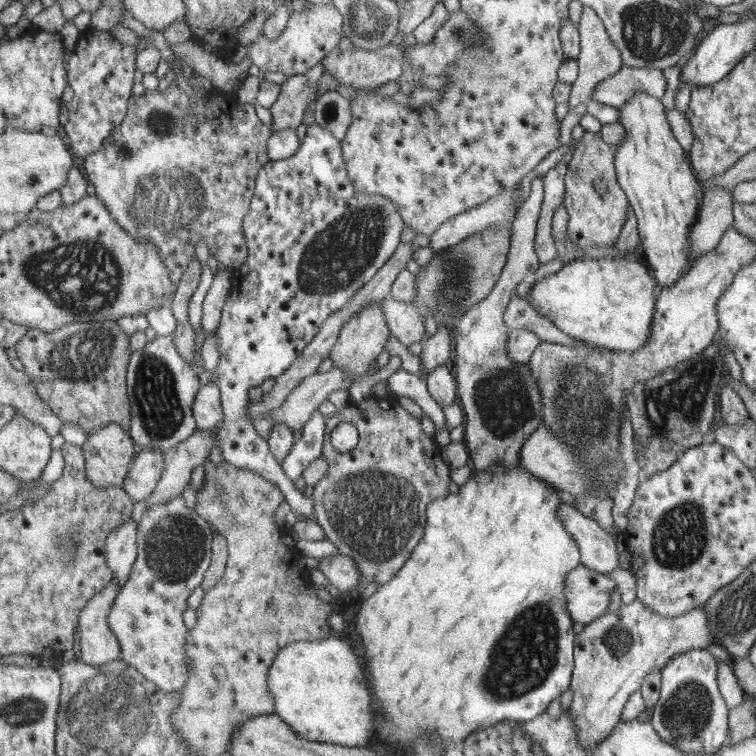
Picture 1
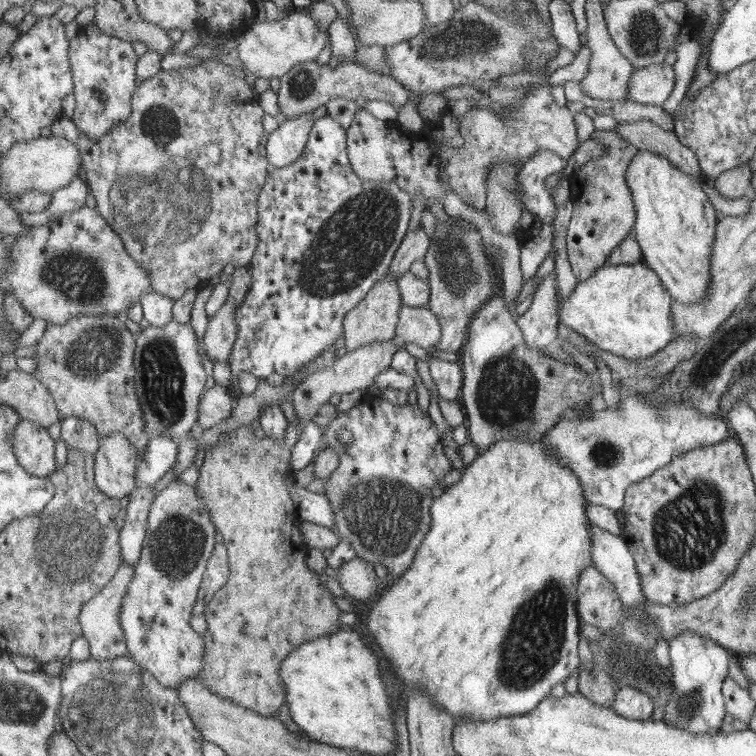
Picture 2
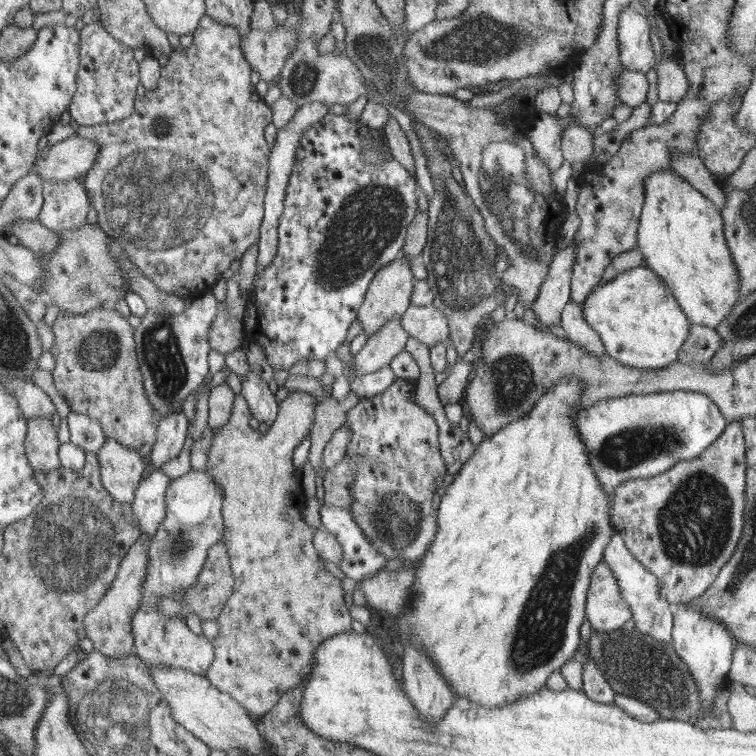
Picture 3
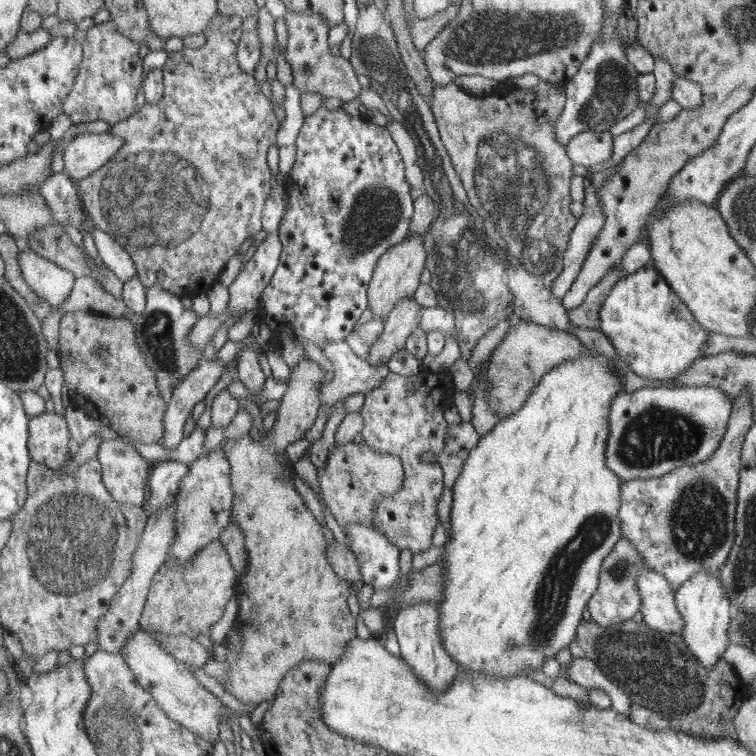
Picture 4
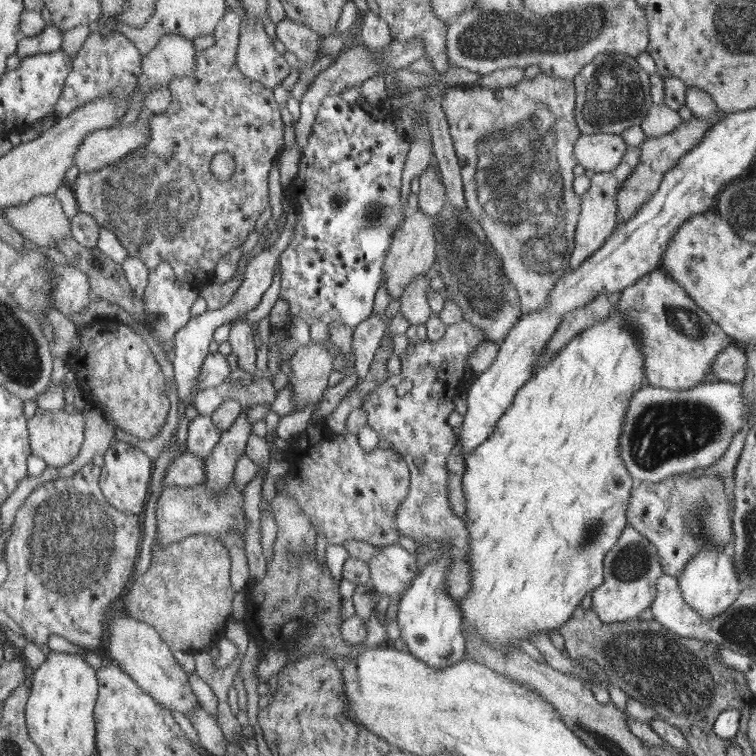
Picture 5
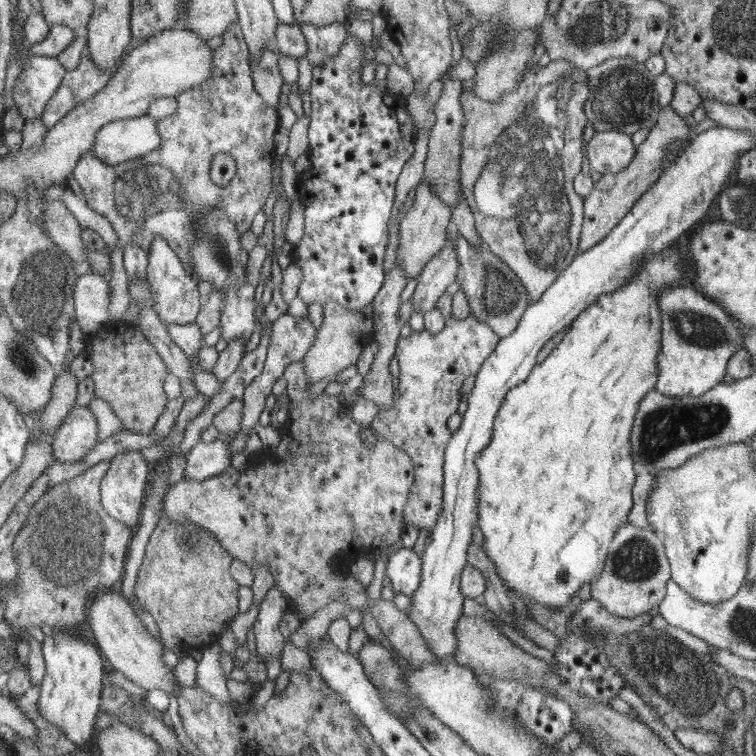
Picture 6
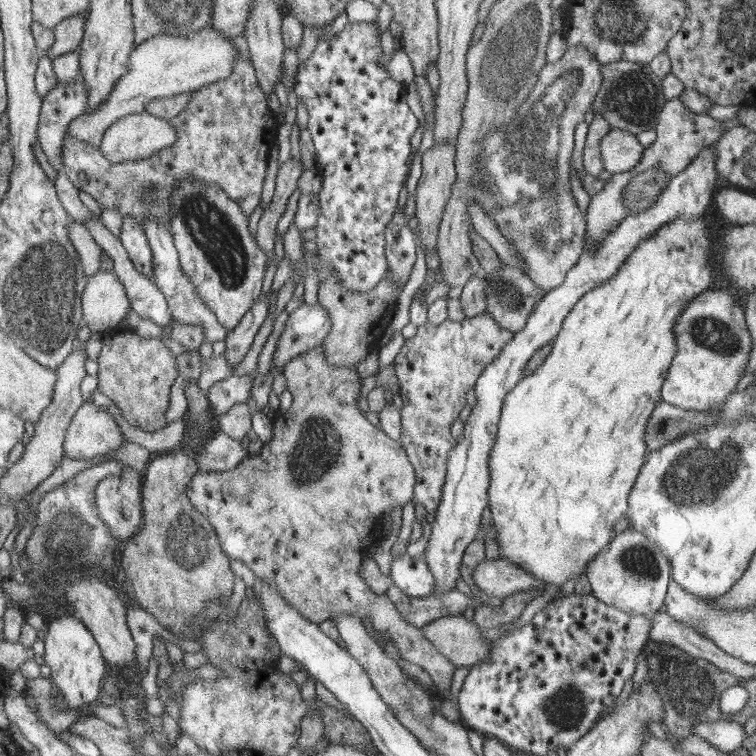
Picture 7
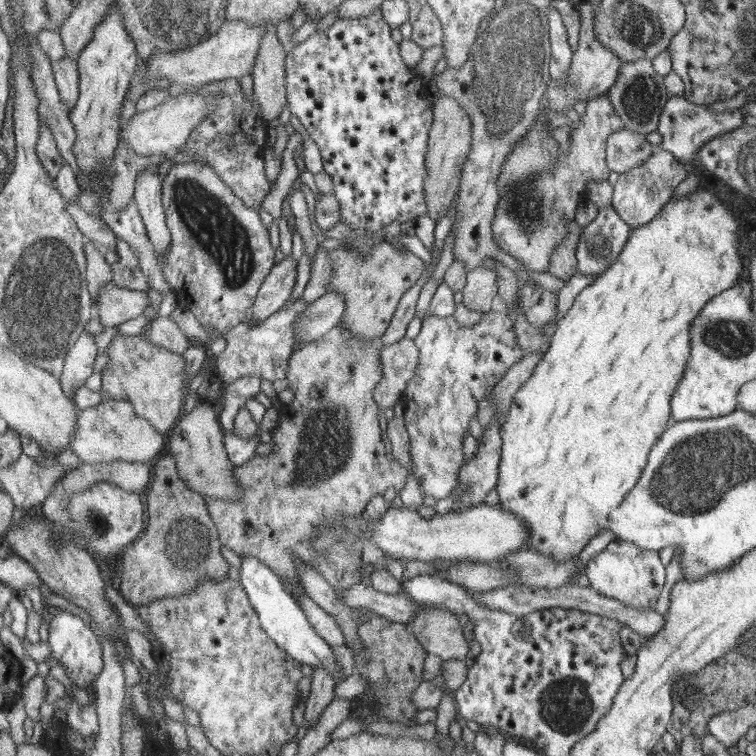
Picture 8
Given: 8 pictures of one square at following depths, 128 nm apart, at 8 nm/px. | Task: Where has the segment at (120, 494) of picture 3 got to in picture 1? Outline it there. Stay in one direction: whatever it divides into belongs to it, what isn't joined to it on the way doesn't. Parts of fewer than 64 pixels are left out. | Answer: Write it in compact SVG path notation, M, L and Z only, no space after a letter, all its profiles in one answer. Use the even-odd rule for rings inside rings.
M114 423L88 435L81 448L86 454L86 472L93 485L122 487L136 452L133 438Z

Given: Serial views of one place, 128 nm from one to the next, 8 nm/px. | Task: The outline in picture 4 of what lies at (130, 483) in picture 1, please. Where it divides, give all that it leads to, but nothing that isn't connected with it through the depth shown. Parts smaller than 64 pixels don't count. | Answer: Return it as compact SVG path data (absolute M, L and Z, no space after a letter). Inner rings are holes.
M204 359L191 370L184 380L170 394L169 410L164 422L164 443L166 449L173 449L184 439L183 428L197 402L204 399L212 386L218 384L226 367L220 359Z

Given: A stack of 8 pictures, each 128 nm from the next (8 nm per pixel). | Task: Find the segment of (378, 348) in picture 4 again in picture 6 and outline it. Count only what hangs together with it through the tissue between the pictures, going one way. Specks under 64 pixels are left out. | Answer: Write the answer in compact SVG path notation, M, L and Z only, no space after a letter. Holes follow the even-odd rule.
M447 238L441 251L425 265L420 276L414 282L416 289L412 293L415 312L425 313L437 306L450 284L458 281L457 274L461 264L455 244Z

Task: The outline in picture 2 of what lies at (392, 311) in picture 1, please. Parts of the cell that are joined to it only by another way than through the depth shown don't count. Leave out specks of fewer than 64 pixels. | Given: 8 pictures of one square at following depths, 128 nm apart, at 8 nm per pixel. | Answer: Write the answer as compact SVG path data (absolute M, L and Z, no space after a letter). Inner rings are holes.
M402 306L396 336L401 342L413 342L422 348L437 346L442 331L438 317L426 307Z

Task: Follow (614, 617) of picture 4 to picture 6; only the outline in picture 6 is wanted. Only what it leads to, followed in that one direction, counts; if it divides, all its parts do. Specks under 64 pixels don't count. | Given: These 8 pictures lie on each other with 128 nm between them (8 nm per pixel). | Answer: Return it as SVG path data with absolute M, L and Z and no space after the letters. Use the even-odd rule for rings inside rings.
M625 524L617 530L605 560L605 568L591 586L591 597L622 618L636 618L659 606L666 594L671 568L661 537L652 528Z

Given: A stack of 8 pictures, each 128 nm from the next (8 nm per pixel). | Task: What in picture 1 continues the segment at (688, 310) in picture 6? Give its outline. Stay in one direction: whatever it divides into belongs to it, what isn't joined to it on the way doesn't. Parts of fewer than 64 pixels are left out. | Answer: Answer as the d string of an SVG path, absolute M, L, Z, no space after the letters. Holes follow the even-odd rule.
M578 258L532 284L527 301L568 336L610 351L634 352L651 337L656 282L643 262Z

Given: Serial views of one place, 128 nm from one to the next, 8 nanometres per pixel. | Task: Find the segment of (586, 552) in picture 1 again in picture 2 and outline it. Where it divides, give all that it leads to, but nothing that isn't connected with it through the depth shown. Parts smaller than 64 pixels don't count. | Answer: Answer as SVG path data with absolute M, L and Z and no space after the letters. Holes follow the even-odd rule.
M589 524L588 530L592 538L592 565L613 582L624 607L645 602L641 578L626 539L594 524Z

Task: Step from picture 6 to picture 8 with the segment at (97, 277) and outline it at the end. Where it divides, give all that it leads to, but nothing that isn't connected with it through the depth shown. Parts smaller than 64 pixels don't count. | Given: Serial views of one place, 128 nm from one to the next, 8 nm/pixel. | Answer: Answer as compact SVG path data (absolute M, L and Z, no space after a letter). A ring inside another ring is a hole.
M114 282L106 283L96 297L99 314L96 318L106 327L117 327L127 320L138 318L149 305L148 294L138 290L118 288Z

